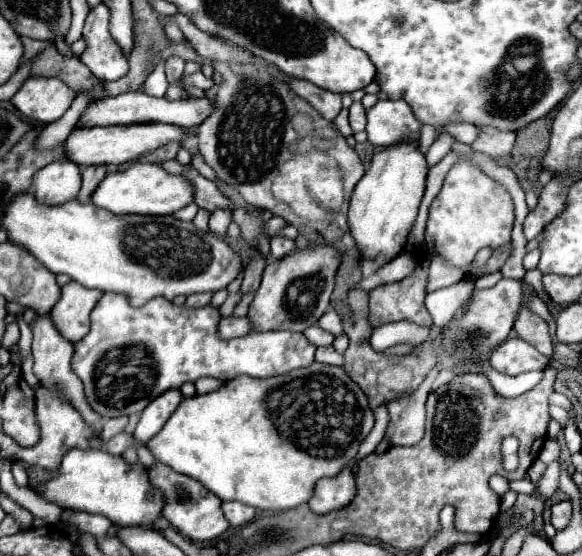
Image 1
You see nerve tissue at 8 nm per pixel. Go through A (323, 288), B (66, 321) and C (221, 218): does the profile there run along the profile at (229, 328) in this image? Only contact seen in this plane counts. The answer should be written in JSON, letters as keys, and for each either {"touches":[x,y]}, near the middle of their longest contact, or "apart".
{"A":{"touches":[251,322]},"B":"apart","C":"apart"}

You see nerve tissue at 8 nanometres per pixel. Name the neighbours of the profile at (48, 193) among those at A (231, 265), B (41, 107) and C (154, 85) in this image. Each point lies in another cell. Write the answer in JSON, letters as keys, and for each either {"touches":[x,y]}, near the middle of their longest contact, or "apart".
{"A":{"touches":[48,203]},"B":"apart","C":"apart"}

